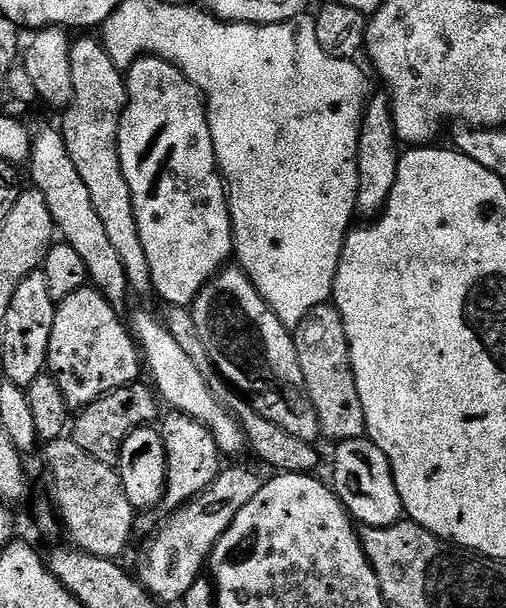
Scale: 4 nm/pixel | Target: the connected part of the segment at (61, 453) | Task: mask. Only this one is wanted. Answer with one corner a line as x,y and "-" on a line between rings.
61,438
47,443
46,460
54,467
50,476
53,507
70,535
69,542
77,551
101,559
117,561
130,544
134,532
136,510
124,494
122,480
111,465
96,462
92,454
84,454
72,438

